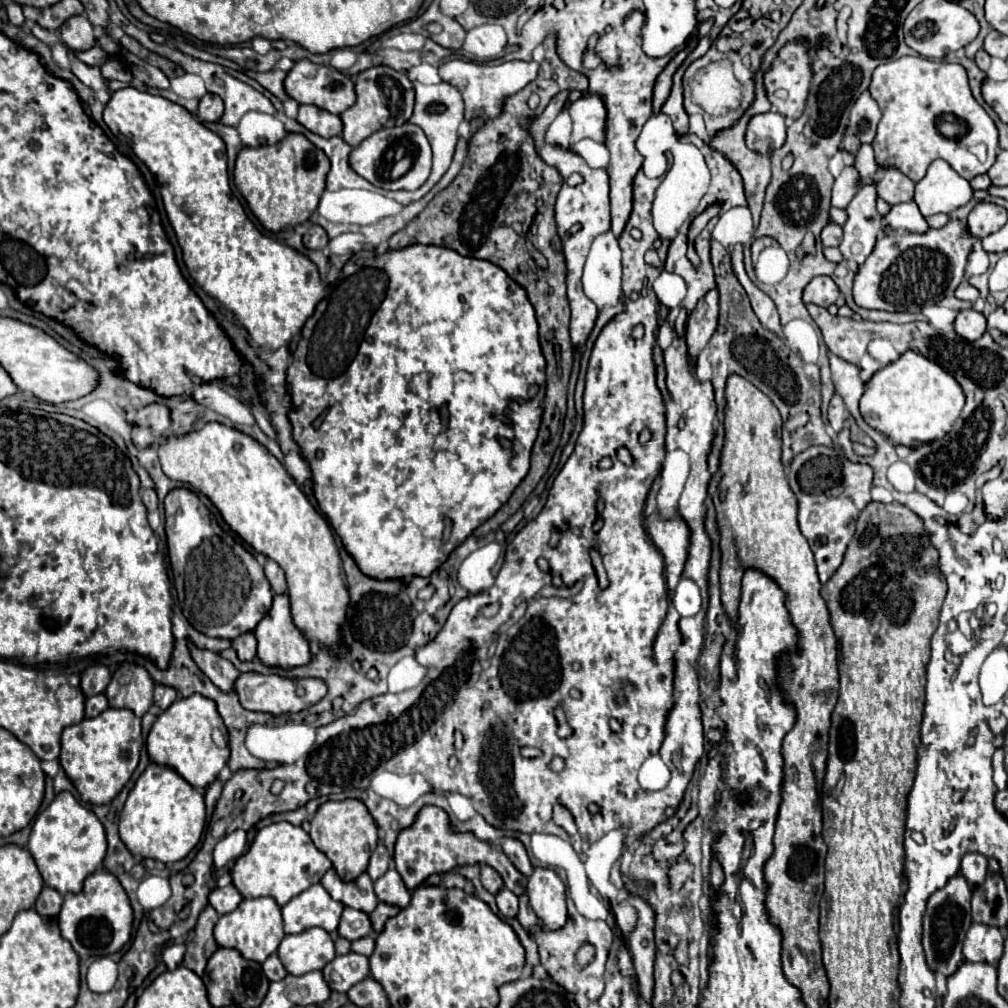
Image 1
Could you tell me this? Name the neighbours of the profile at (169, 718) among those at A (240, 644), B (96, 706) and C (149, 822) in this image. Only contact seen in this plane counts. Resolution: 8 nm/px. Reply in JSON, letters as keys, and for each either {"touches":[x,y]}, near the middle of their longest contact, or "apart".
{"A":"apart","B":"apart","C":{"touches":[179,775]}}

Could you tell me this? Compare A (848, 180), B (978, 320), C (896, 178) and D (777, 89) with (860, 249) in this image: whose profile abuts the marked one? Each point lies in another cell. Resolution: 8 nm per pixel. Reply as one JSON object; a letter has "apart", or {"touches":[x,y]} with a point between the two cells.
{"A":{"touches":[852,198]},"B":"apart","C":{"touches":[875,190]},"D":"apart"}

